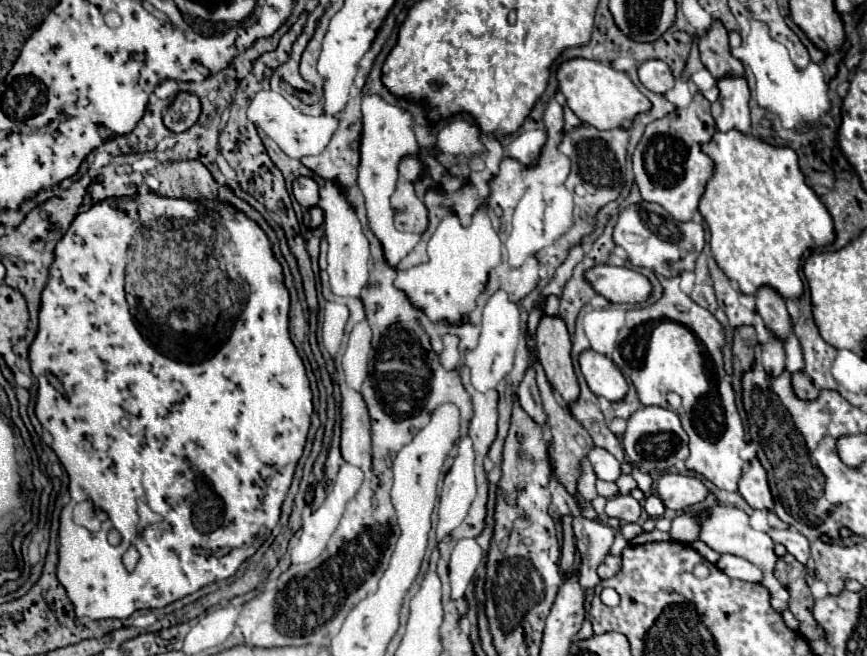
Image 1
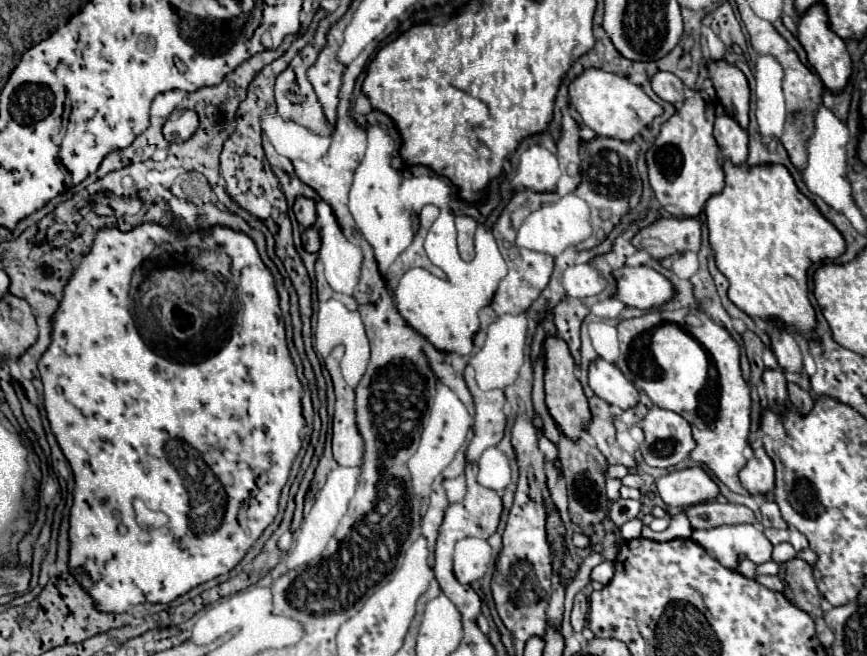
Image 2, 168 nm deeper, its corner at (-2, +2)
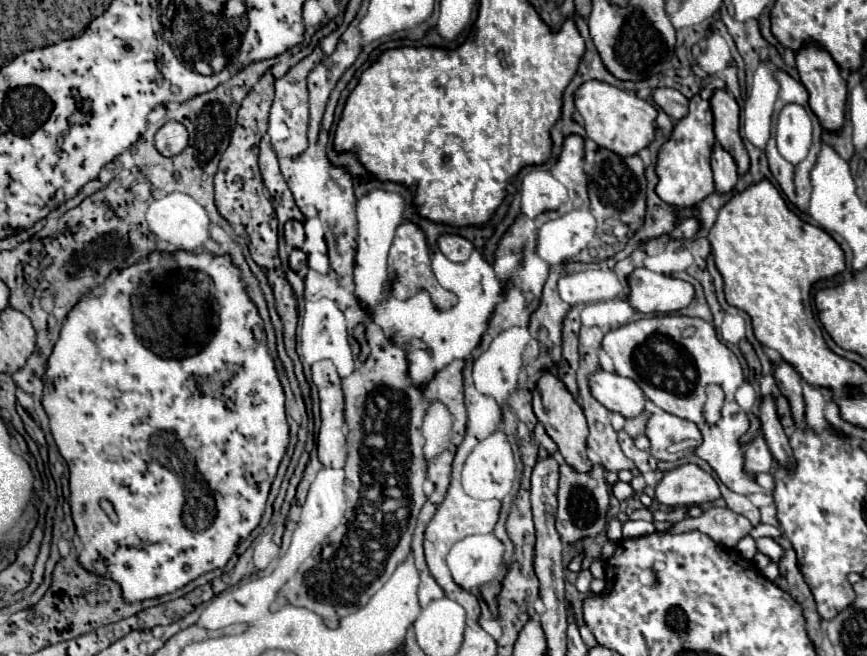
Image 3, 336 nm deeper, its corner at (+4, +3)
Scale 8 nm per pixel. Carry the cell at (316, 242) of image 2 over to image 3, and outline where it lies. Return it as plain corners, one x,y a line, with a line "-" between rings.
293,250
289,256
289,268
295,270
297,274
305,276
307,274
307,256
301,250

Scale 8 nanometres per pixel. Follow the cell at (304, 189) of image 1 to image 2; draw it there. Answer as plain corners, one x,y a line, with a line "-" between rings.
297,197
295,205
293,205
293,211
295,211
295,217
297,221
303,225
303,227
311,227
315,223
315,201
309,199
309,197

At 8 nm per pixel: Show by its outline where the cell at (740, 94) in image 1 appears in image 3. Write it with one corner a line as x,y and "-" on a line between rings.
719,144
715,146
713,158
711,158
711,168
713,168
713,180
715,180
715,192
717,194
727,194
735,188
737,184
737,166
735,160
729,152
725,152

